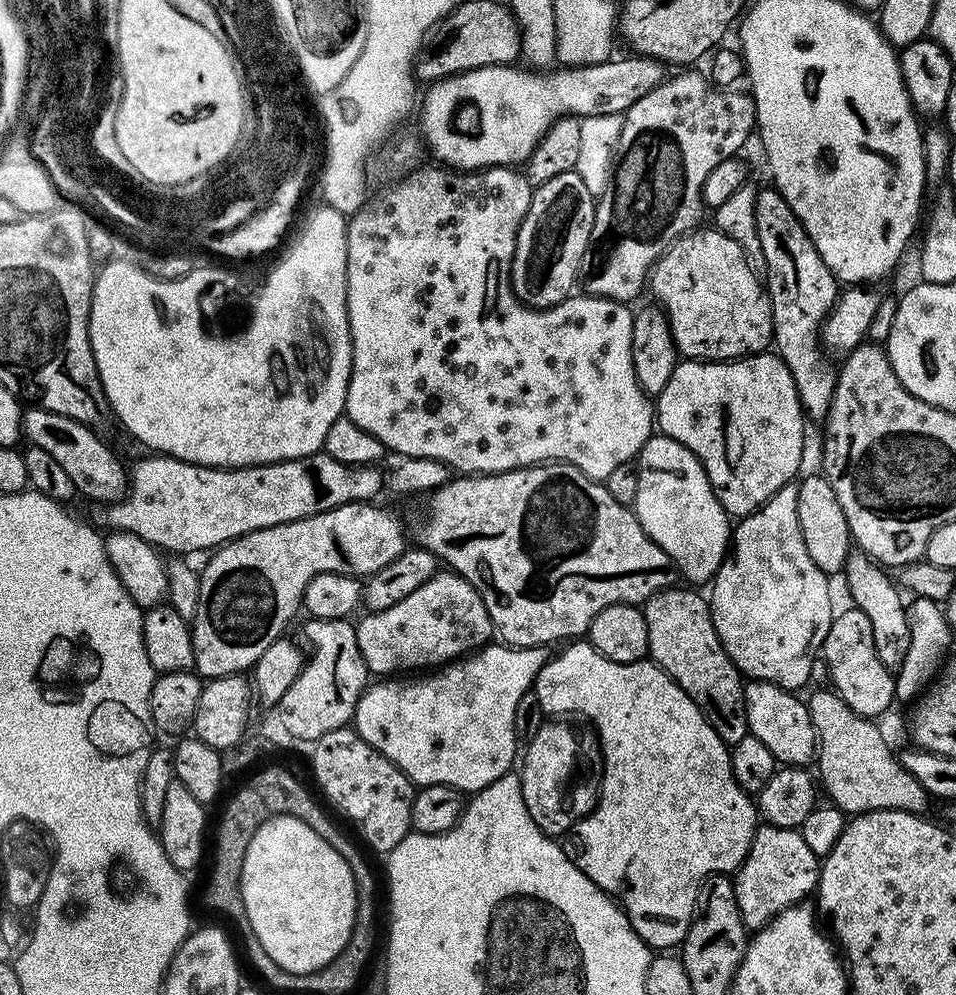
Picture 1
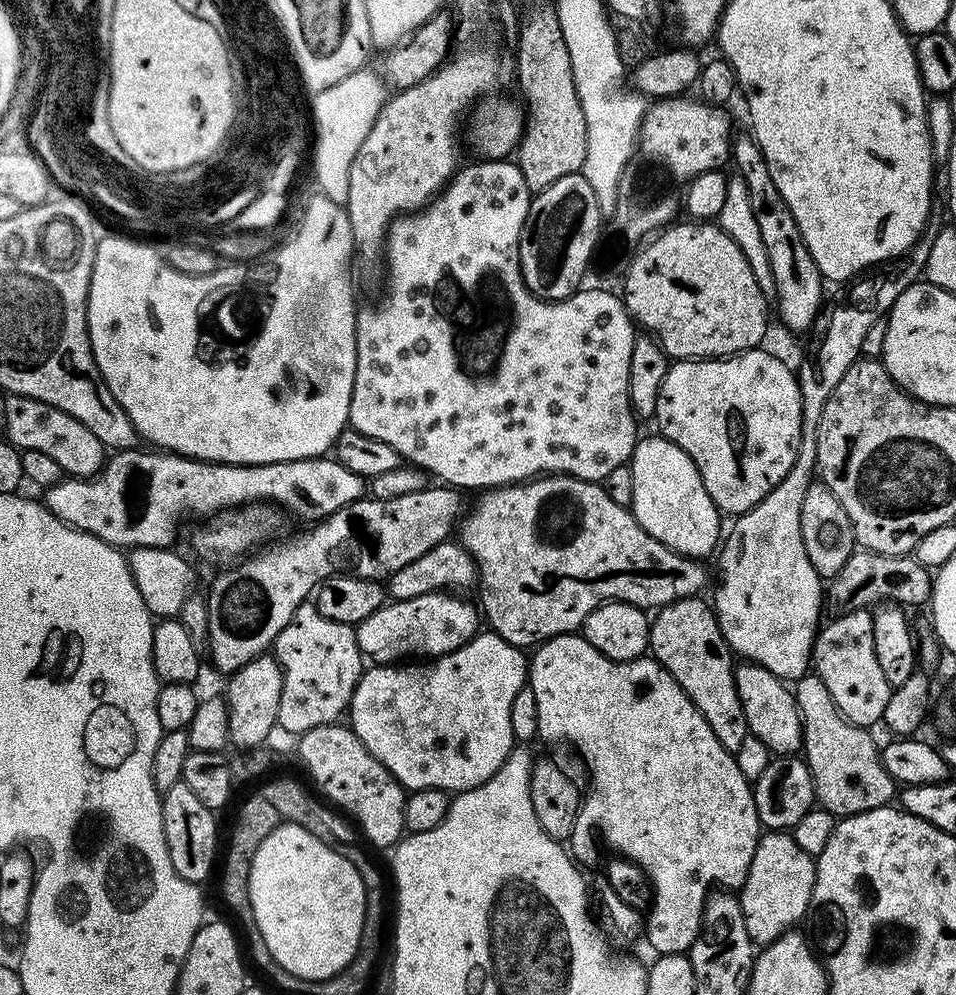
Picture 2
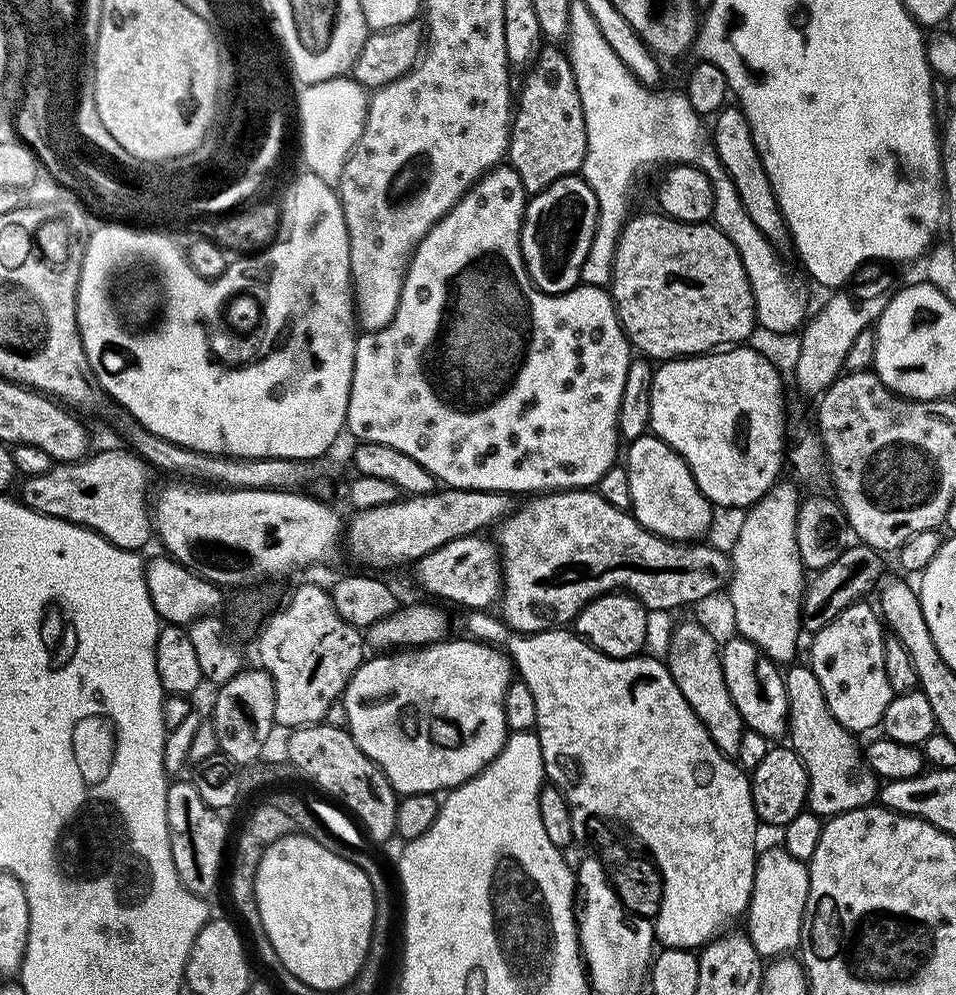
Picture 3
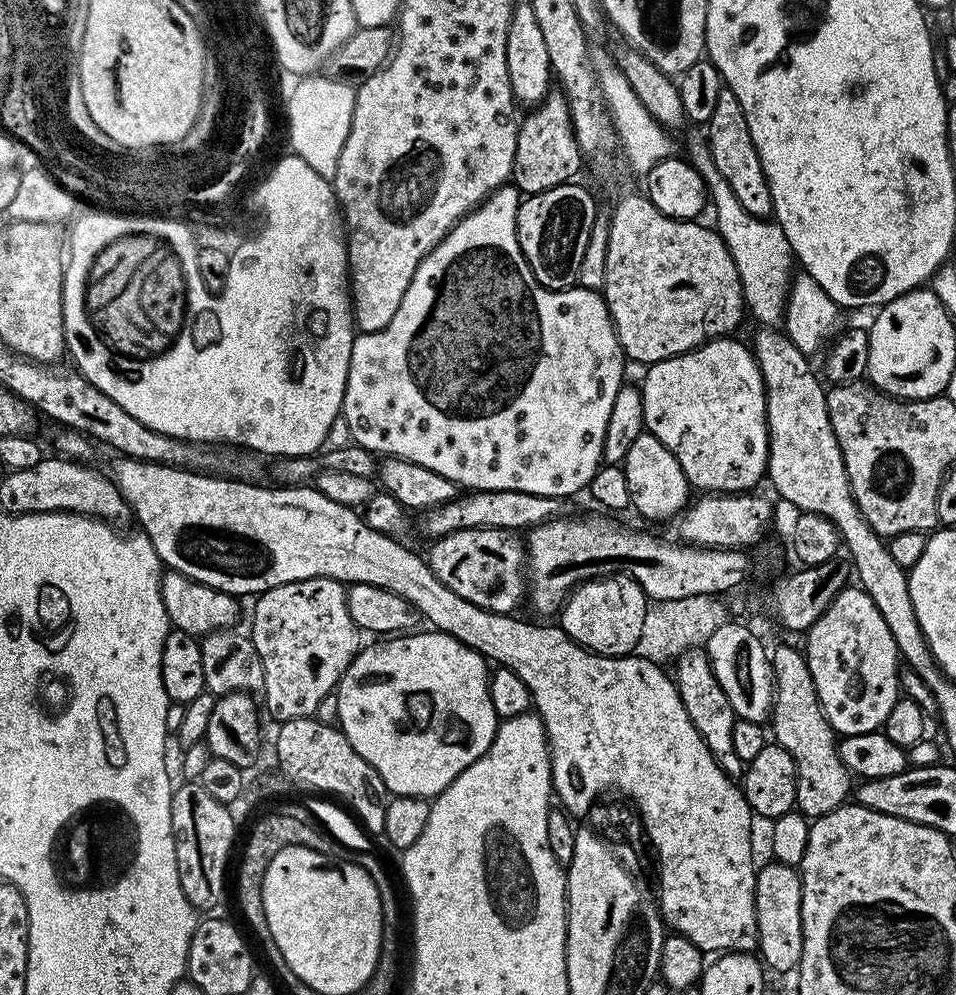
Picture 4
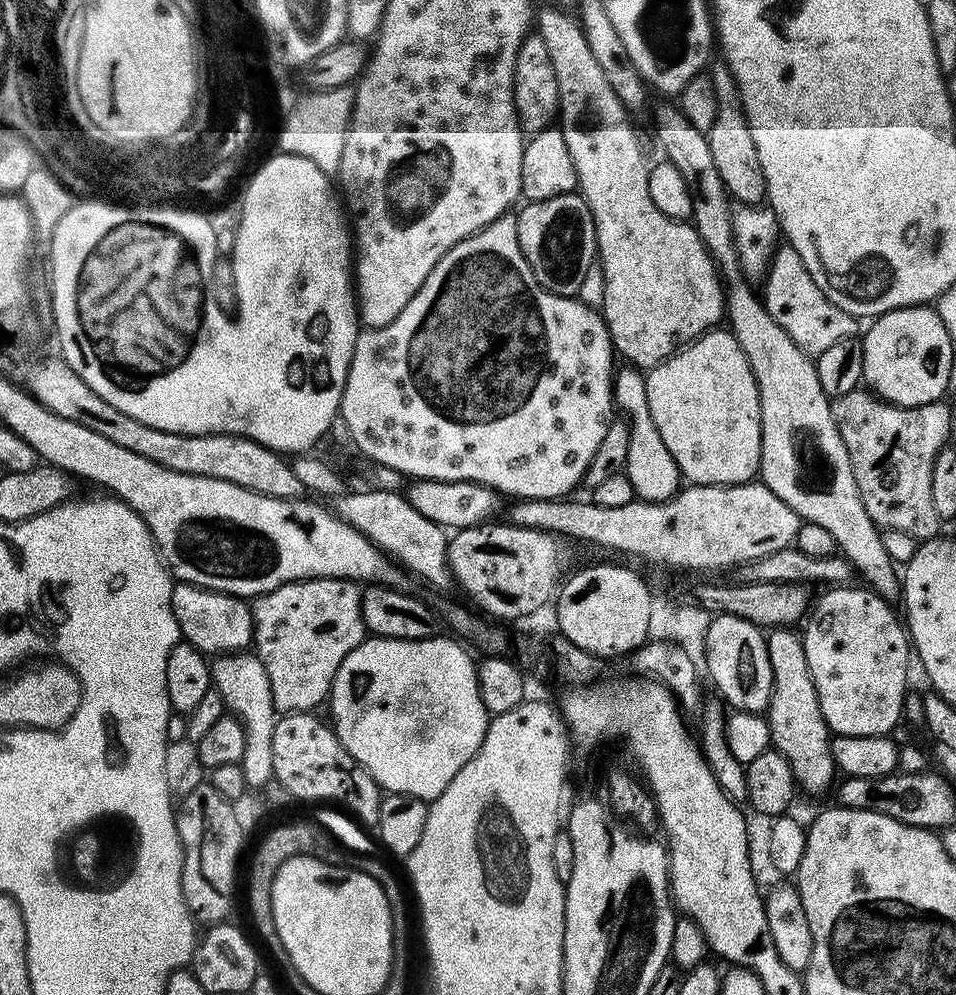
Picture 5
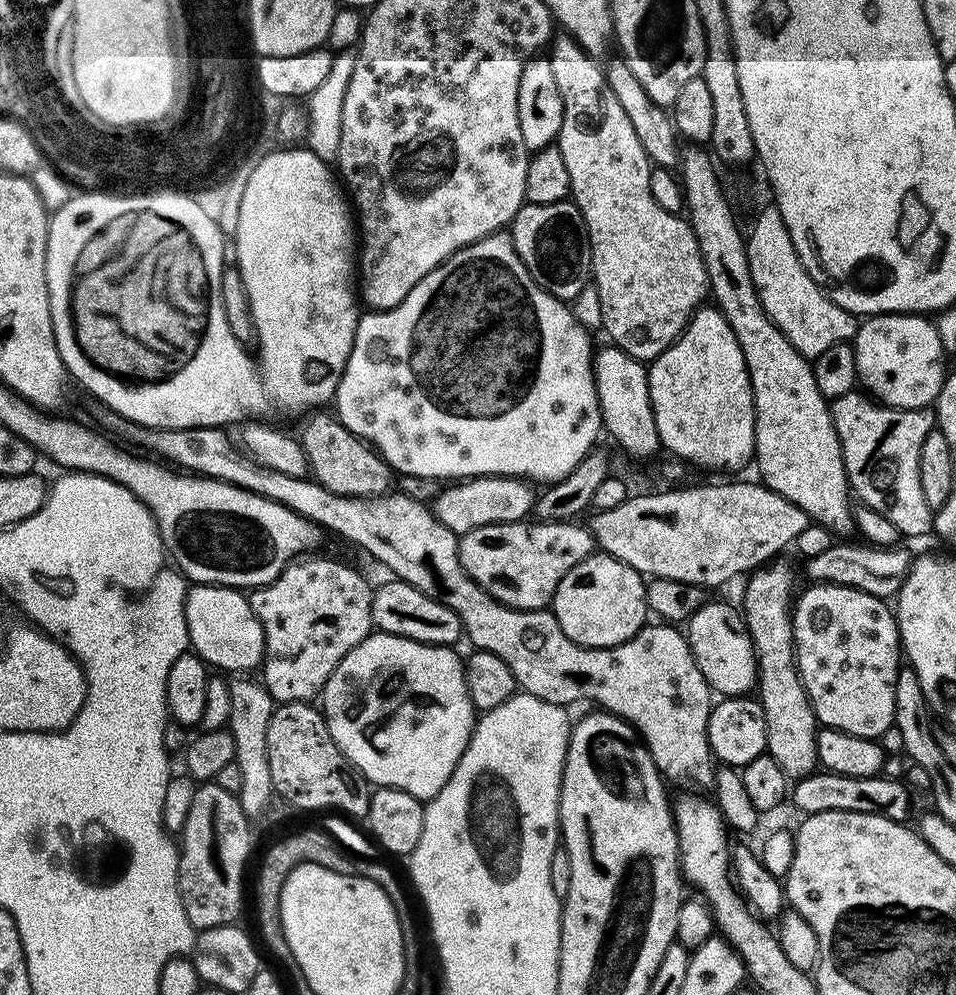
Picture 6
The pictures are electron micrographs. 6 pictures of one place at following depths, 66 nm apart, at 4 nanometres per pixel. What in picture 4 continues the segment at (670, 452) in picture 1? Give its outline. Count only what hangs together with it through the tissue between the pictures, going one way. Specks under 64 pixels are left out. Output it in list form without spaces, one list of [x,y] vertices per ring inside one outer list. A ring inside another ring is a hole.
[[[650,434],[634,438],[634,446],[626,454],[623,462],[626,482],[630,486],[631,507],[637,508],[648,520],[668,520],[671,516],[679,517],[690,504],[690,485],[678,458]]]

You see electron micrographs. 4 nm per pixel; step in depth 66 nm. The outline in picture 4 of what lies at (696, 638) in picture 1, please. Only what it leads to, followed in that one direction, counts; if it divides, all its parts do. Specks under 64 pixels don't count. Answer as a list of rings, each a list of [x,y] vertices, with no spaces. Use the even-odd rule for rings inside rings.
[[[699,647],[690,648],[675,661],[674,683],[680,692],[682,706],[686,706],[686,714],[690,714],[690,722],[694,722],[694,730],[706,742],[710,754],[722,766],[727,776],[736,778],[745,771],[745,761],[734,754],[734,726],[738,719],[736,712],[730,706],[726,694],[722,694],[722,686],[718,686],[718,678],[714,678],[714,670],[708,661],[707,651]]]

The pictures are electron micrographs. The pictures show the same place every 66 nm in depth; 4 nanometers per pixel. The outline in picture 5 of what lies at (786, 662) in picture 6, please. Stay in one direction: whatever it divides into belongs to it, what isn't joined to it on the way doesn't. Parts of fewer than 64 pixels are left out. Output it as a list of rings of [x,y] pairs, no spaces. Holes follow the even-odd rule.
[[[776,626],[767,633],[768,657],[772,671],[772,696],[768,700],[766,719],[770,726],[771,747],[789,763],[795,787],[804,792],[824,792],[833,787],[832,775],[838,769],[832,761],[832,741],[828,723],[822,718],[818,694],[806,666],[803,639],[788,626]]]

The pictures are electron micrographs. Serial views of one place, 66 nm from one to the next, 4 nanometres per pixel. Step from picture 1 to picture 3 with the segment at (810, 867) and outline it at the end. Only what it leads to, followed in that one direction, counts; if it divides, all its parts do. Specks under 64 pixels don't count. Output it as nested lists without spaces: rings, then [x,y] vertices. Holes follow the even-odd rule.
[[[783,846],[768,848],[759,853],[754,870],[754,886],[746,913],[746,934],[762,958],[780,958],[800,947],[800,931],[804,925],[806,898],[810,890],[808,865]]]

